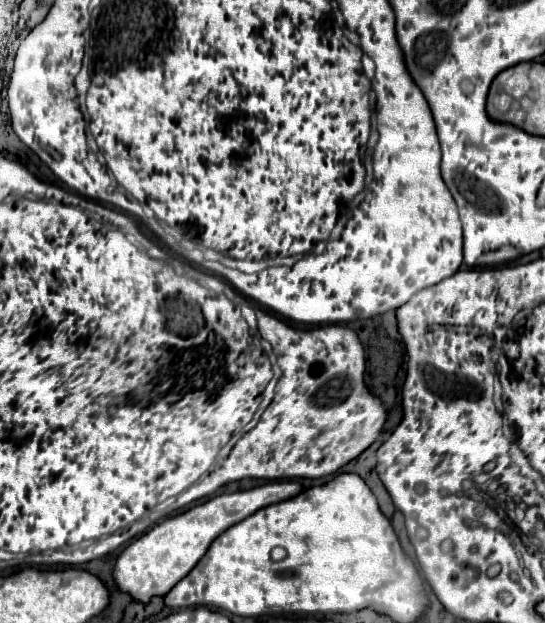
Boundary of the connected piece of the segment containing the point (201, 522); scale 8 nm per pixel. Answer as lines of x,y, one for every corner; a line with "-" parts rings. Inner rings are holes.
271,481
249,490
242,490
242,492
214,496
212,500
202,502
178,516
166,518
124,548
124,552
116,560
114,580
122,592
128,592
134,600
140,600
140,602
148,602
152,596
164,596
176,582
180,582
200,562
200,558
206,554
210,544
222,532
242,522
256,510
288,500
300,492
302,492
300,482

